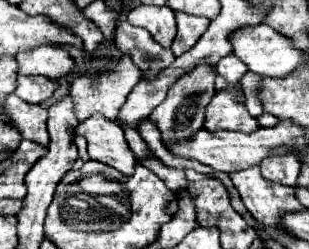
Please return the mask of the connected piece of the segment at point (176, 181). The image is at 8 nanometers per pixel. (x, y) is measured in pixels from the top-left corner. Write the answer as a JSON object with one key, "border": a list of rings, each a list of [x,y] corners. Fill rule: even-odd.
{"border":[[[146,157],[140,163],[144,167],[148,167],[150,171],[154,171],[166,183],[166,187],[170,187],[170,191],[178,193],[178,191],[186,189],[186,175],[184,175],[182,169],[170,169],[160,159],[156,159],[156,157]]]}

